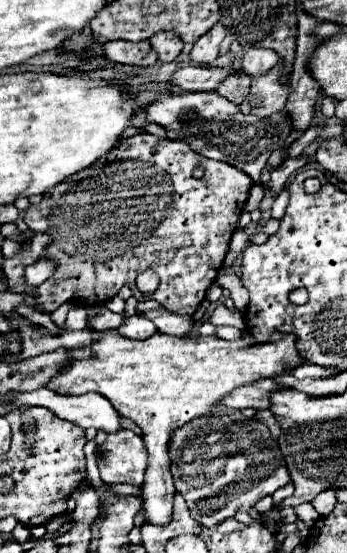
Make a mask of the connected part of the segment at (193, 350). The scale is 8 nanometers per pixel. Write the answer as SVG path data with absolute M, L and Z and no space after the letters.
M101 333L89 347L83 349L69 349L65 361L71 365L69 371L57 375L47 383L47 389L55 393L65 393L65 395L83 395L89 391L95 391L111 401L115 411L119 415L125 415L133 419L139 429L143 431L143 441L147 447L147 471L145 471L145 481L143 481L143 505L141 511L145 513L143 523L153 523L153 525L165 525L171 521L173 515L173 479L169 473L169 455L167 455L167 443L171 439L171 433L185 423L189 423L193 417L205 415L209 409L219 405L221 397L231 393L235 387L253 383L263 377L275 377L289 373L291 367L303 363L299 359L299 353L295 351L295 339L291 335L273 335L271 343L263 345L253 345L253 347L235 347L229 341L223 341L219 337L187 337L187 339L177 339L173 335L163 335L155 333L153 337L145 341L131 341L119 333Z

